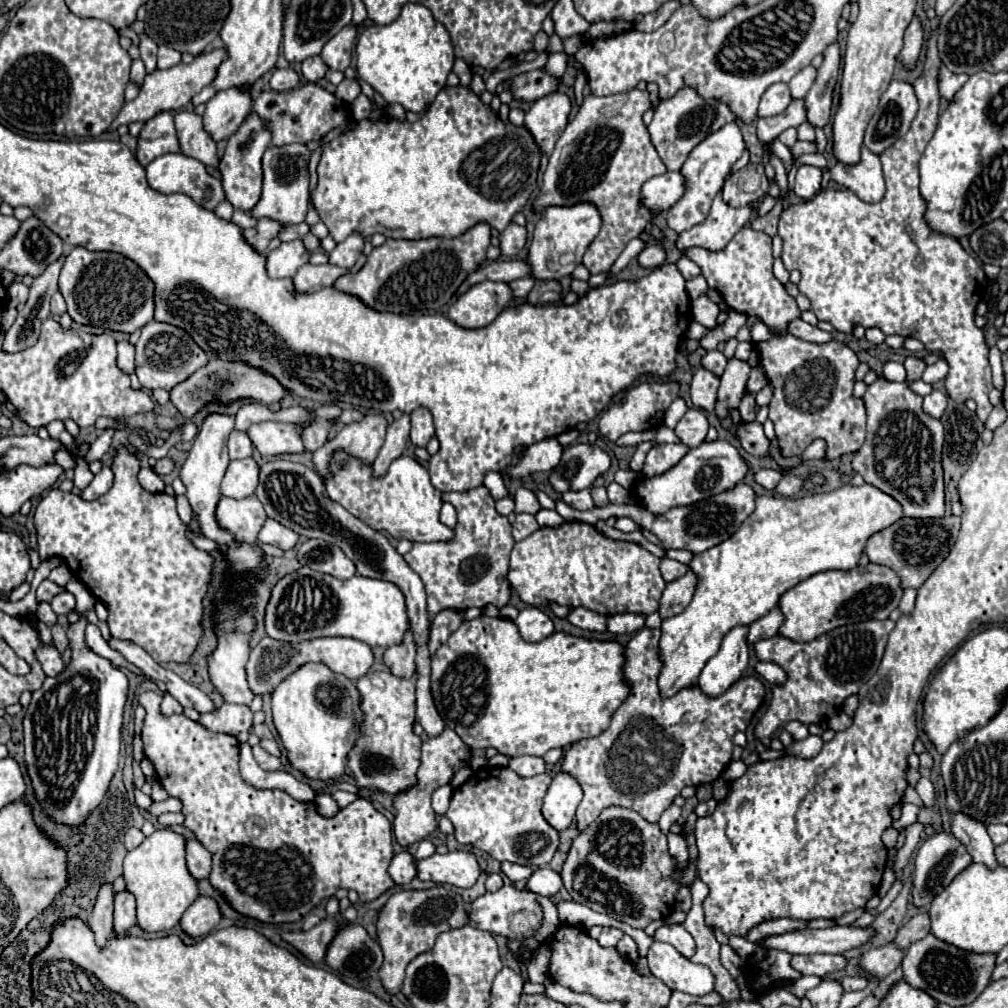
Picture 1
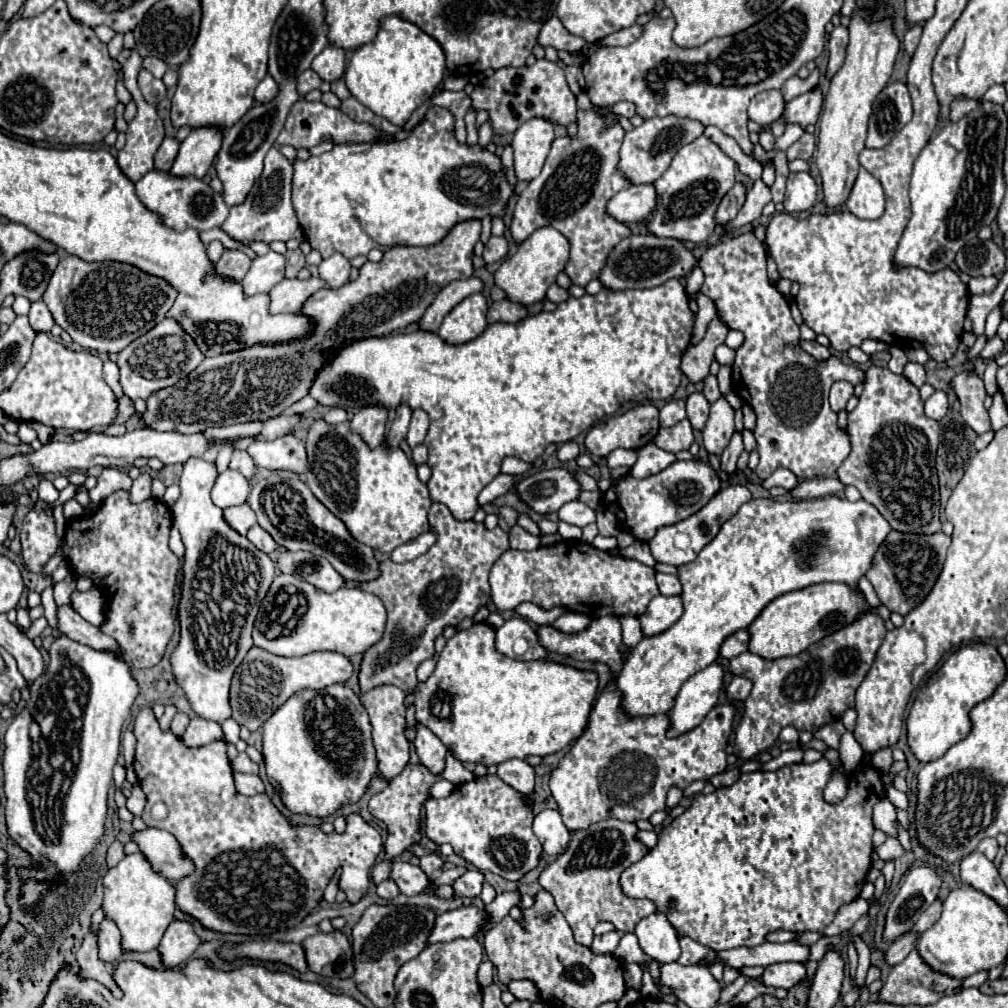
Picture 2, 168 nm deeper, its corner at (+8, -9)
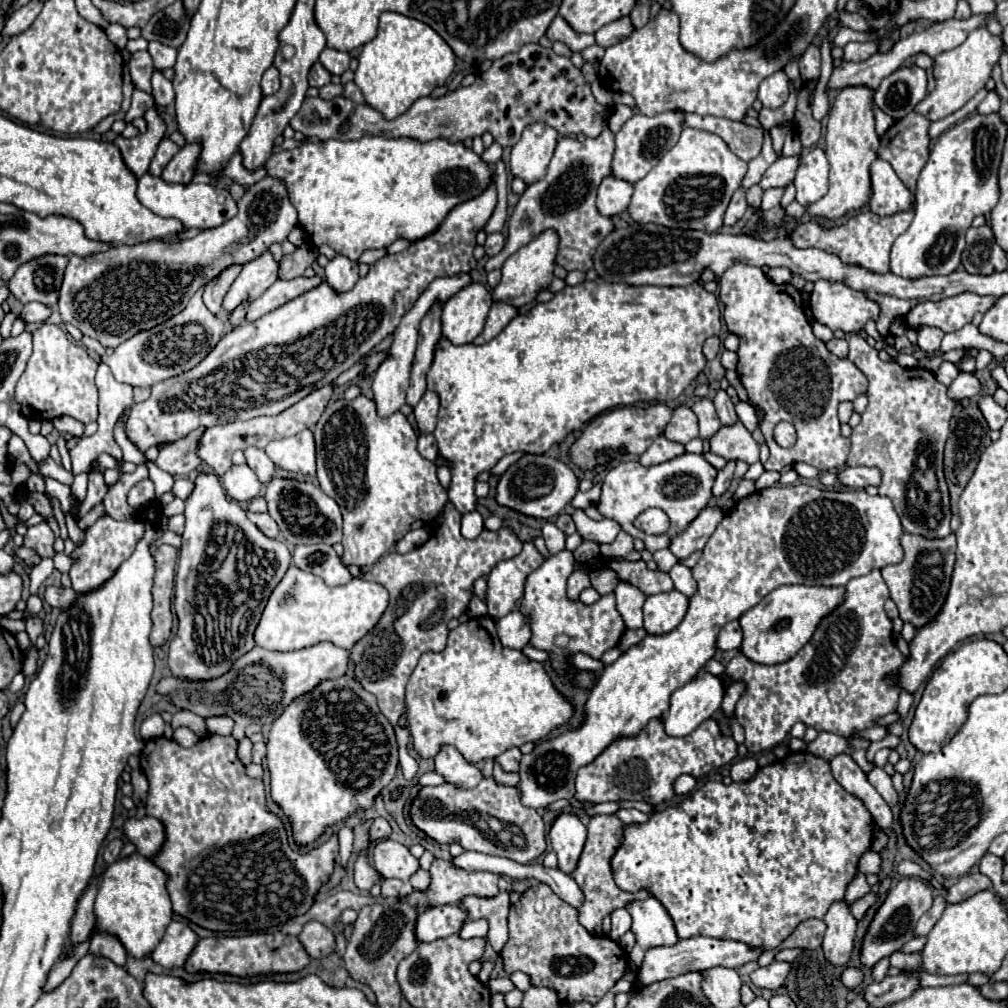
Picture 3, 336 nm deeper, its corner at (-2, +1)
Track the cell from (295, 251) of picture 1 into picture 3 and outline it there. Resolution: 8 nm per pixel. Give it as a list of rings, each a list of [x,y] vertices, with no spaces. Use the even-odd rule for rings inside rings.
[[[263,252],[259,258],[247,262],[231,284],[223,306],[225,310],[233,310],[241,300],[255,300],[259,298],[275,280],[279,278],[279,262],[273,258],[271,252]]]

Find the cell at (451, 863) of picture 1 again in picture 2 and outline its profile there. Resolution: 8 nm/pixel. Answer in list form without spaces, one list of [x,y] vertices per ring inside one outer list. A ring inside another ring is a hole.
[[[401,860],[391,862],[389,880],[393,880],[397,884],[399,892],[405,896],[417,896],[429,884],[427,874],[419,866],[411,866],[409,862],[401,862]]]

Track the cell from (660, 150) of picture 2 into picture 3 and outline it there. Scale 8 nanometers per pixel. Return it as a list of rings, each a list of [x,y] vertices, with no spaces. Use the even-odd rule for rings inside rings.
[[[671,110],[671,112],[663,112],[657,116],[643,116],[643,114],[635,114],[633,118],[629,118],[623,128],[617,132],[617,150],[613,156],[613,176],[621,178],[625,182],[637,182],[639,178],[647,176],[647,170],[651,170],[651,166],[655,166],[655,162],[659,162],[659,158],[663,158],[661,154],[665,154],[667,150],[671,150],[671,146],[675,146],[675,142],[679,142],[679,134],[683,132],[683,114],[679,110]]]

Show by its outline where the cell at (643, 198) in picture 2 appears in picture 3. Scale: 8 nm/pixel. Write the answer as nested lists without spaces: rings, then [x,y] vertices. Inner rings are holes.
[[[609,176],[599,186],[597,208],[603,216],[617,216],[627,210],[631,204],[631,182],[623,182],[615,176]]]

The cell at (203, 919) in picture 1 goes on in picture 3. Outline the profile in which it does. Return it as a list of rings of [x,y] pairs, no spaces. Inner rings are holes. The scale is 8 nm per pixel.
[[[173,920],[167,926],[167,932],[159,942],[159,946],[153,950],[151,958],[165,968],[183,966],[191,956],[191,952],[195,950],[197,942],[199,942],[199,936],[185,922]]]

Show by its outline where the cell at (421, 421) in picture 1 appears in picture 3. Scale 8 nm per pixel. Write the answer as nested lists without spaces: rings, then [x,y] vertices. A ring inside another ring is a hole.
[[[425,392],[421,402],[415,406],[413,414],[417,420],[417,428],[421,434],[429,434],[435,430],[437,424],[437,412],[439,412],[439,398],[435,392]]]

